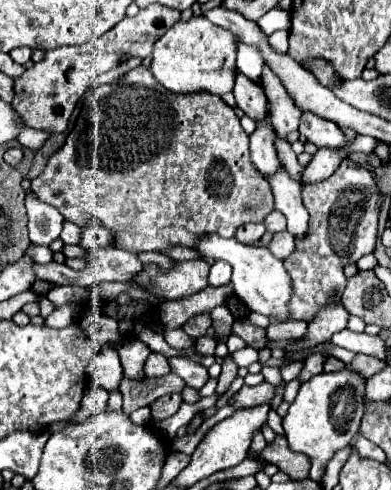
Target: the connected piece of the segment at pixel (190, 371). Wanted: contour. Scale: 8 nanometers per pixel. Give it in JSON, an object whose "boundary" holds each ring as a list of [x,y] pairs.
{"boundary":[[[170,358],[170,368],[174,374],[178,374],[186,386],[194,388],[194,390],[200,390],[206,382],[208,382],[208,370],[188,358]]]}

